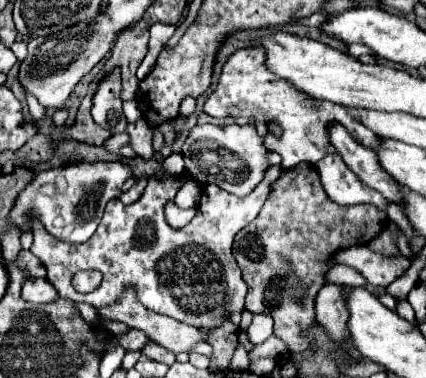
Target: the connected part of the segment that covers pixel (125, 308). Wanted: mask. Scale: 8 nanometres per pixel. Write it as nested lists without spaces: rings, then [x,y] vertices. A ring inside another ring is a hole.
[[[126,287],[124,293],[120,293],[120,297],[118,297],[116,303],[112,303],[112,305],[108,305],[108,307],[102,307],[102,309],[96,309],[96,315],[98,315],[100,319],[120,321],[120,323],[124,323],[124,325],[128,325],[128,327],[140,329],[140,331],[144,331],[154,343],[162,345],[164,349],[168,349],[168,351],[172,351],[172,353],[190,351],[198,341],[204,341],[204,333],[202,333],[200,329],[190,327],[190,325],[184,325],[184,323],[180,323],[180,321],[176,321],[176,319],[172,319],[172,317],[164,317],[164,315],[160,315],[160,313],[154,313],[154,311],[146,309],[146,307],[138,301],[136,291],[134,291],[132,287]]]

